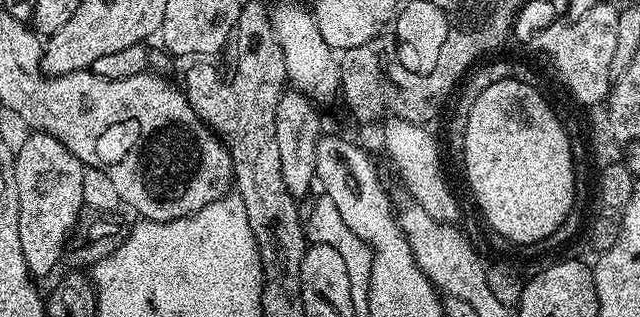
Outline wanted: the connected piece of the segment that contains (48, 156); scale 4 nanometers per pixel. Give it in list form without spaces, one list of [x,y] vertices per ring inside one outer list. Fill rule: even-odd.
[[[32,132],[21,144],[16,156],[18,184],[18,236],[22,236],[22,256],[33,276],[48,274],[62,262],[66,243],[73,233],[77,218],[85,209],[82,200],[84,163],[54,136]]]

